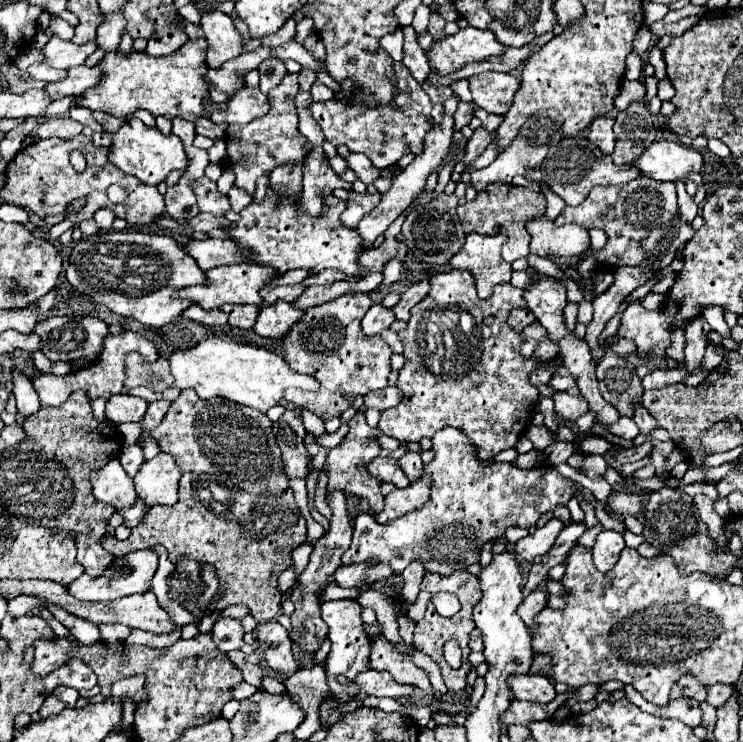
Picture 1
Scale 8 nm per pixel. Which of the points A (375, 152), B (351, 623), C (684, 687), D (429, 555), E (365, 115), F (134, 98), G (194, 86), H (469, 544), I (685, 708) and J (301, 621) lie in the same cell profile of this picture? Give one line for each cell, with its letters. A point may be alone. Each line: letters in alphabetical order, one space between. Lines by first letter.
A E
B
C
D H
F G
I
J

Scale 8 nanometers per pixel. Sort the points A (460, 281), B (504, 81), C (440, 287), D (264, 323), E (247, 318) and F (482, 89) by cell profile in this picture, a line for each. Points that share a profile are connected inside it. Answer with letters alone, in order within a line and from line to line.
A C
B F
D
E

